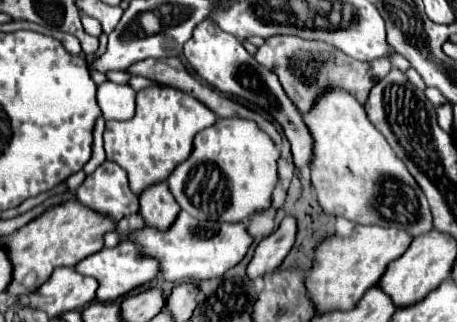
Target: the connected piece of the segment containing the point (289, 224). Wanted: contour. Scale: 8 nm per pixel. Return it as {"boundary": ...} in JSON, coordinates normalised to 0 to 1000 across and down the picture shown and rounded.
{"boundary":[[[624,674],[611,699],[611,711],[602,724],[593,724],[589,736],[580,736],[562,773],[558,792],[540,829],[540,860],[549,873],[558,873],[562,860],[575,860],[584,848],[597,848],[624,804],[624,792],[632,786],[632,773],[641,767],[646,748],[646,717],[650,717],[650,693],[641,674]]]}

